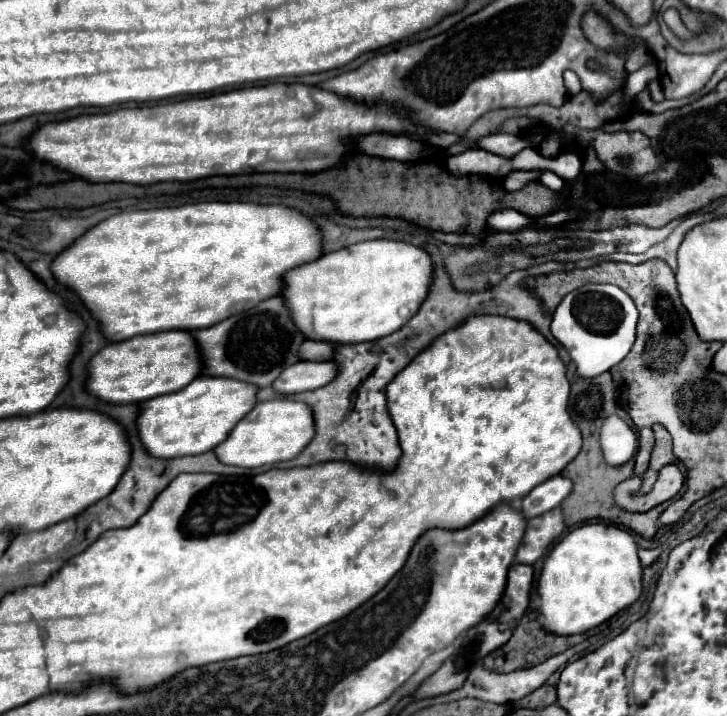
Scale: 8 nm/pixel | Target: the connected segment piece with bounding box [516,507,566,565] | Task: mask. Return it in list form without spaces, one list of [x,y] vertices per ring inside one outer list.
[[[560,507],[528,521],[526,535],[516,553],[516,563],[528,563],[528,565],[536,563],[546,553],[548,545],[552,545],[554,539],[562,535],[564,529],[566,525],[564,525],[564,515]]]

